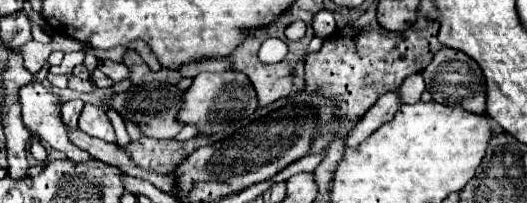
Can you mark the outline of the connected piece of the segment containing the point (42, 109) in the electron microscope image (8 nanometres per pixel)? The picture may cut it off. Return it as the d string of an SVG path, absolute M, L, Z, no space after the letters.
M31 82L19 96L23 122L33 134L37 134L51 148L65 152L71 162L87 162L93 158L67 138L67 130L61 122L61 100L49 88Z

